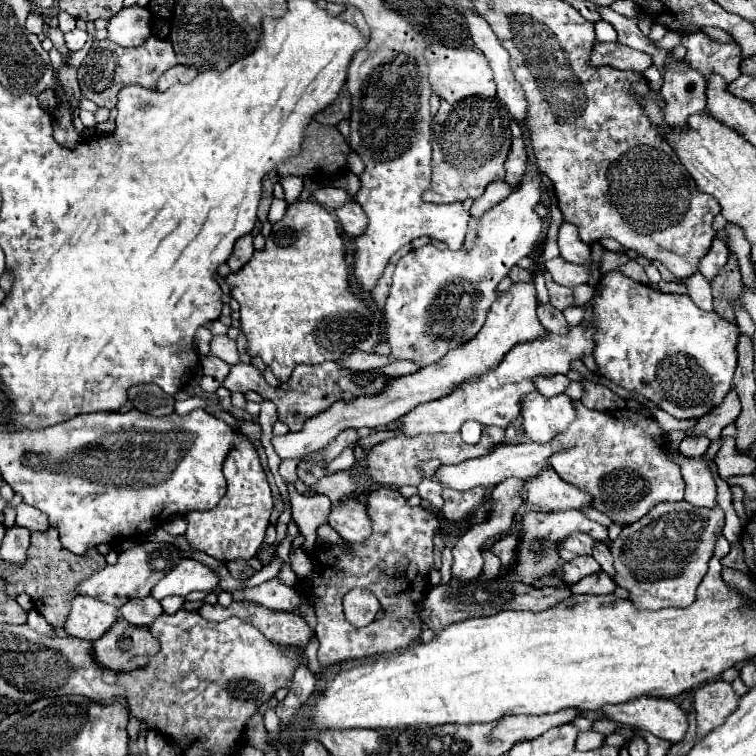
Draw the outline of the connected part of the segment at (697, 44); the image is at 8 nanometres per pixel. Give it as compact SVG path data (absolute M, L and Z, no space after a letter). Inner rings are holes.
M695 31L683 35L681 43L687 47L685 61L691 61L691 65L695 65L695 69L699 69L699 73L705 77L715 71L723 75L727 83L731 83L741 75L741 47L737 41L719 43L707 33Z

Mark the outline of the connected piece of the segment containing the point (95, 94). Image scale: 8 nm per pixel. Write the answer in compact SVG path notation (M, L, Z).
M149 37L143 45L133 47L133 49L117 47L117 45L111 45L111 41L103 39L103 41L91 45L87 57L83 59L81 67L77 69L77 75L79 75L81 93L87 99L97 103L99 107L113 109L117 105L117 93L125 85L141 85L147 89L155 89L159 77L173 65L177 65L177 57L167 39Z

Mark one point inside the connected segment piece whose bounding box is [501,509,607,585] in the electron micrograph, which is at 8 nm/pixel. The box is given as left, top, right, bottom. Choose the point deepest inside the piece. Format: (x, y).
(537, 555)

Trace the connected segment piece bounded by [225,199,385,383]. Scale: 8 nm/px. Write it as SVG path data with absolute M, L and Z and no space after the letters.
M313 199L289 205L285 217L273 225L265 249L255 251L253 259L237 273L229 273L225 281L233 299L241 305L241 329L247 337L249 355L259 355L281 383L289 379L293 367L299 363L319 365L323 361L347 359L355 351L375 353L375 347L385 341L383 321L379 321L371 309L351 293L345 243L337 229L335 215Z

